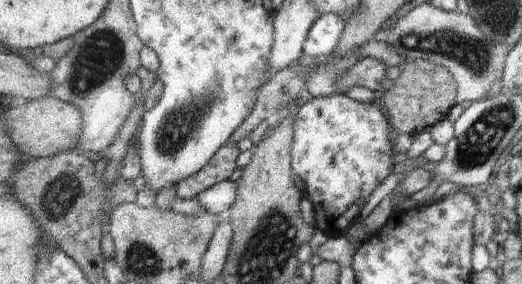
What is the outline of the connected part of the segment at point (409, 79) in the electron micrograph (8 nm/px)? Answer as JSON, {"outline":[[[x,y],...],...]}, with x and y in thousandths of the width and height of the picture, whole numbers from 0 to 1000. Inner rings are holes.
{"outline":[[[784,208],[764,239],[770,246],[768,268],[757,282],[753,310],[738,324],[741,408],[747,412],[761,472],[793,479],[807,465],[822,465],[822,451],[803,444],[830,444],[833,430],[845,430],[860,387],[875,366],[875,285],[852,236],[807,208]]]}

